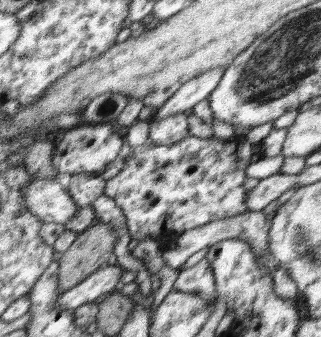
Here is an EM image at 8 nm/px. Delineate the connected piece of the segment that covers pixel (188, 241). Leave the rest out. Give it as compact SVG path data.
M247 211L234 215L232 217L226 217L218 220L214 220L202 227L194 227L184 233L180 234L176 239L170 240L163 250L164 262L168 267L172 269L180 270L183 269L182 265L192 257L194 253L198 253L204 247L210 247L214 243L219 243L226 239L242 239L242 241L247 241L248 245L252 246L255 252L255 257L259 257L260 268L266 268L261 256L263 253L270 253L268 232L270 232L270 226L272 226L272 217L266 216L263 212L258 211Z

